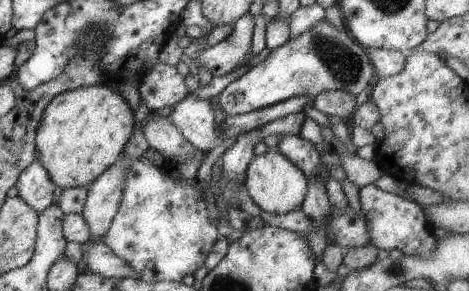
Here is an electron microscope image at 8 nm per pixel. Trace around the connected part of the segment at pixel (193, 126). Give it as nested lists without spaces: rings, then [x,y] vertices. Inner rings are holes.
[[[186,94],[182,100],[167,108],[164,116],[172,122],[174,128],[200,152],[208,152],[214,140],[214,112],[207,100],[192,94]]]

